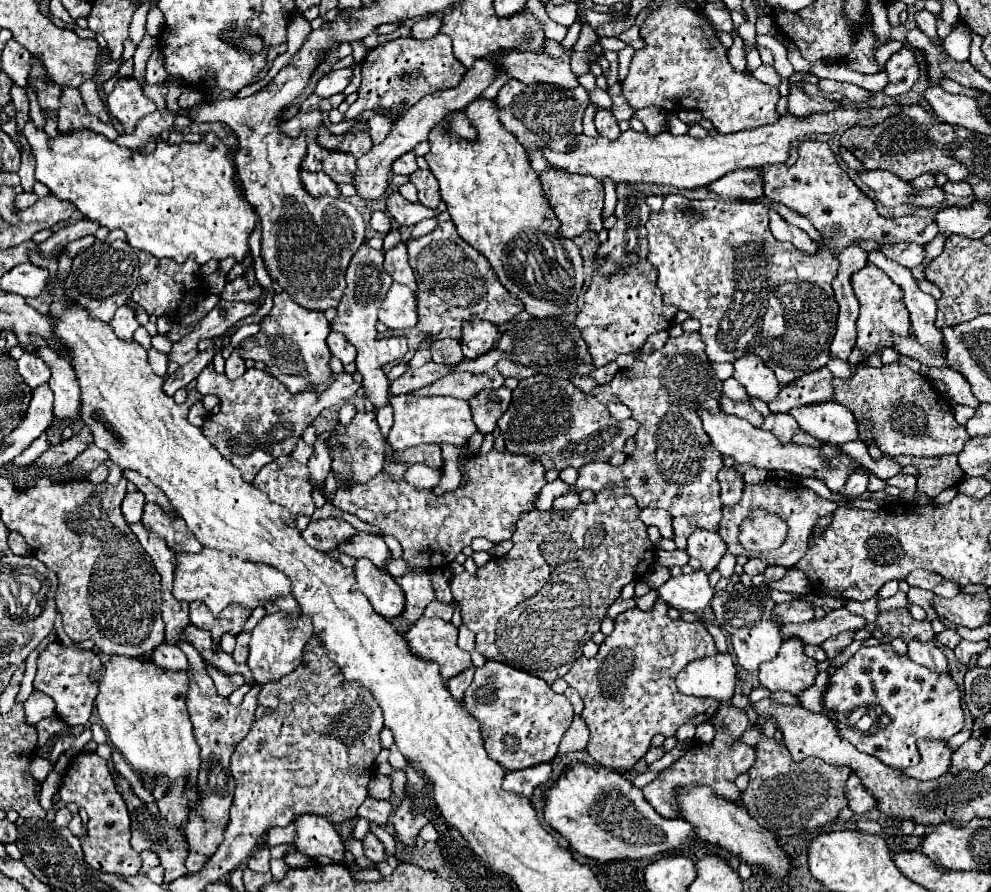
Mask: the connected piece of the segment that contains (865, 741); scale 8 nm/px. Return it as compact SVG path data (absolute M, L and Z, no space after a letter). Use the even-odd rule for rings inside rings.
M891 645L861 647L833 675L825 693L825 707L837 713L839 733L859 751L881 759L893 769L907 769L919 763L917 741L947 741L963 729L963 709L959 687L951 675L931 673L927 667L913 663L907 655L897 655ZM857 707L879 707L889 717L887 725L861 733L847 723L847 715Z

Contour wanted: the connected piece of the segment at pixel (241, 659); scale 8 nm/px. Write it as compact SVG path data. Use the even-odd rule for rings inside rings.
M241 632L238 634L236 638L236 645L235 645L235 651L231 653L233 655L233 659L235 659L235 663L245 663L247 660L247 655L249 651L249 645L248 645L248 637L244 635L251 635L251 632Z

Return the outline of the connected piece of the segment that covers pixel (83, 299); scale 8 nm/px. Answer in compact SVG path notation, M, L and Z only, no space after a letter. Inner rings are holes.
M95 241L93 247L81 251L73 259L73 267L67 275L67 297L83 307L89 309L91 317L97 317L101 321L111 321L117 307L121 307L133 293L139 277L139 263L137 263L139 251L131 249L125 241Z

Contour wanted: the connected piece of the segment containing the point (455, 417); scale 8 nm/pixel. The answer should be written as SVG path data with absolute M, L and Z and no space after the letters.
M393 395L391 397L393 407L393 427L387 435L387 441L397 449L405 451L409 447L421 445L421 443L451 443L455 447L467 445L469 437L475 435L479 429L473 423L471 407L467 407L467 401L451 399L451 397L419 397L419 395Z

